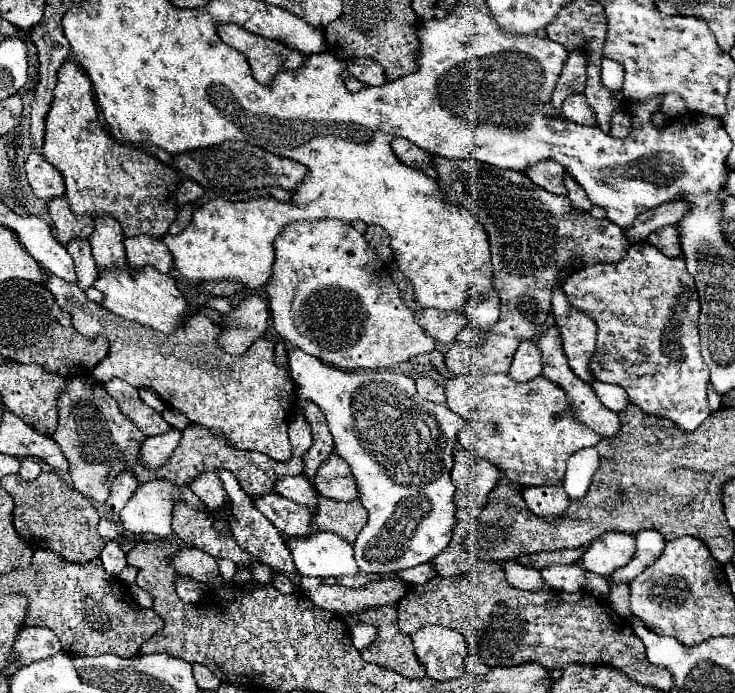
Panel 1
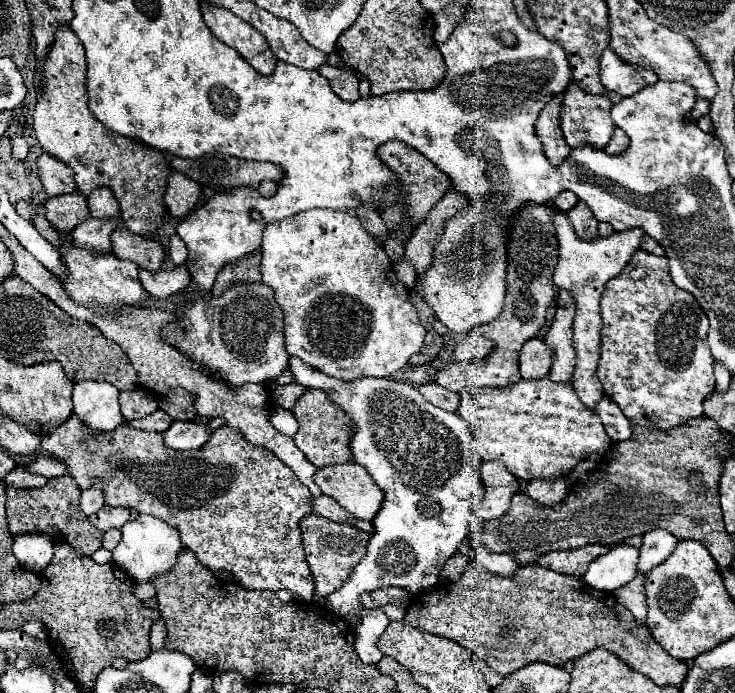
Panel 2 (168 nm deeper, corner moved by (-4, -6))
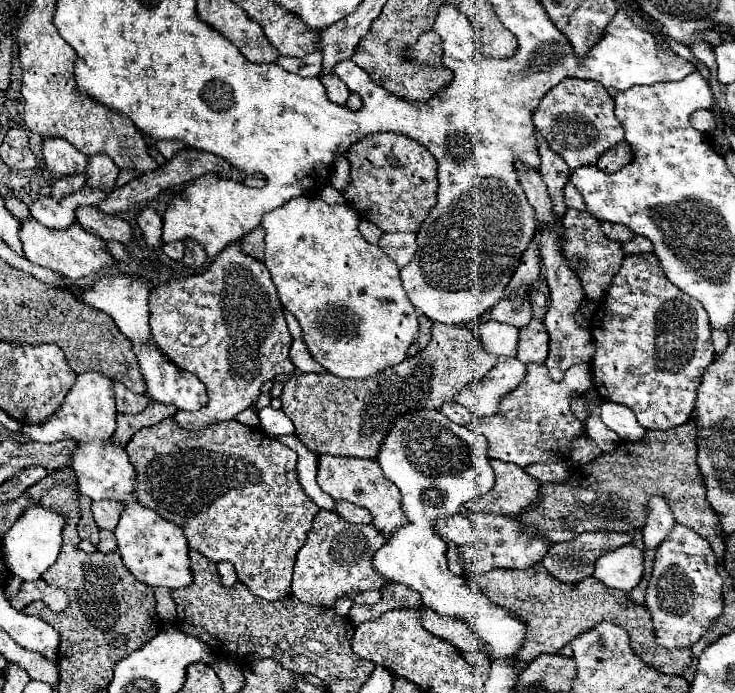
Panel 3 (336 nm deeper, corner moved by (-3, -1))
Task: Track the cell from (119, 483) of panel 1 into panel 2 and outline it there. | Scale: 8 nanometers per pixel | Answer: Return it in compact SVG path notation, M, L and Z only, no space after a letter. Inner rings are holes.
M102 507L98 513L92 513L88 519L94 527L98 527L100 531L108 531L112 527L120 529L124 523L134 521L138 517L138 511L134 509L126 509L126 507Z

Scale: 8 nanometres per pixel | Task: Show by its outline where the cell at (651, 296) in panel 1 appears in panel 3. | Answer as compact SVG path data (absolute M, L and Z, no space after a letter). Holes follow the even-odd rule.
M643 252L623 258L619 272L613 276L609 290L599 300L591 318L591 334L595 342L595 358L591 364L593 384L603 400L631 408L639 424L647 430L669 430L691 418L699 382L715 360L709 316L695 298L671 284L655 254Z

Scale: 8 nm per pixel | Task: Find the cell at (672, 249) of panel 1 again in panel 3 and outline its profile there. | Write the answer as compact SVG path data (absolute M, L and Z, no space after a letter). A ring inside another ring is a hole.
M633 236L631 240L623 242L623 252L625 254L639 254L639 252L651 252L653 244L645 236Z

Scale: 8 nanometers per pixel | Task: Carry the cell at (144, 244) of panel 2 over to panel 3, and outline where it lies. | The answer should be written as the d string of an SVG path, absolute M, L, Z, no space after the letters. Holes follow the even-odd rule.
M95 206L77 208L77 220L87 232L99 236L101 240L115 240L121 244L129 244L133 240L133 228L129 222L117 216L105 216L95 210Z

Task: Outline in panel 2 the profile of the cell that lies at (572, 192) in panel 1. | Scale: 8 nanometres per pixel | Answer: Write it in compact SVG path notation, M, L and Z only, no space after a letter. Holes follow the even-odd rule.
M580 201L574 209L568 211L568 219L570 219L576 235L578 235L582 241L598 239L598 221L594 219L592 211L586 207L584 201Z

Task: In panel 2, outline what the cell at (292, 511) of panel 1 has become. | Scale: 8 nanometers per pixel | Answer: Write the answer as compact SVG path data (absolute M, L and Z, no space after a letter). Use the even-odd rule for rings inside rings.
M308 515L300 521L302 529L302 543L306 551L306 561L314 577L314 601L326 599L330 593L342 587L344 581L348 581L348 575L354 571L354 567L362 561L366 555L366 545L370 539L370 533L360 531L358 527L350 523L334 523L318 515Z

